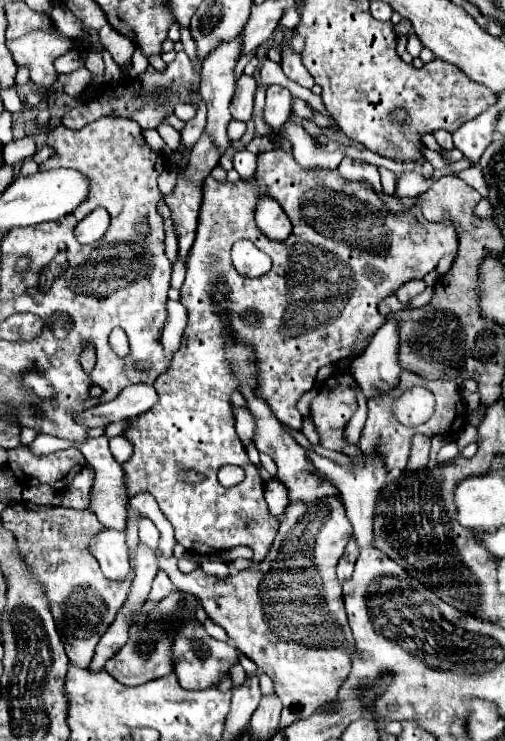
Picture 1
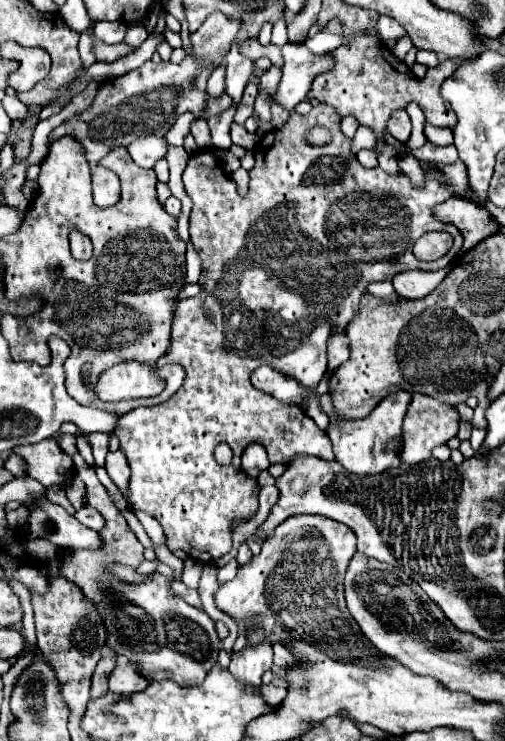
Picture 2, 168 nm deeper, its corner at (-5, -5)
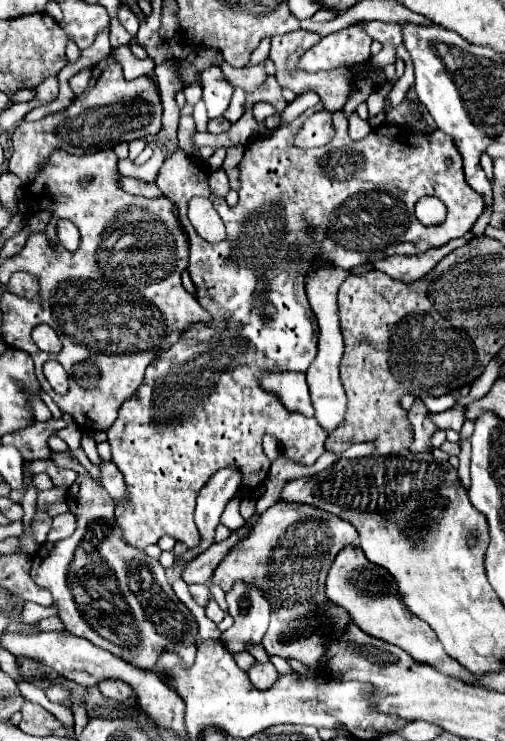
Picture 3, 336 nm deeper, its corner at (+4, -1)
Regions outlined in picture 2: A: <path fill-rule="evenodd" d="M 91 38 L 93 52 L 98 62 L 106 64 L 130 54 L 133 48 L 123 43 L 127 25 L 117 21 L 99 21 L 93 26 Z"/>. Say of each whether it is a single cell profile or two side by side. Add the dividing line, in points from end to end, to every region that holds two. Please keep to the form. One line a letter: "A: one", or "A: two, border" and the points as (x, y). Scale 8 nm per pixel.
A: two, border (93, 32), (107, 43), (122, 42)

